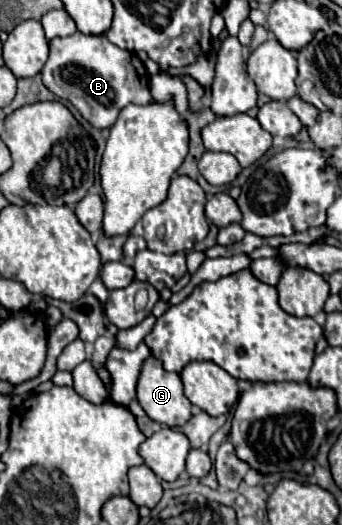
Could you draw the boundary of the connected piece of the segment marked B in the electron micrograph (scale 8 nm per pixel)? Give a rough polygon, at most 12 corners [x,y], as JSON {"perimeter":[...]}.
{"perimeter":[[104,34],[50,40],[42,82],[100,130],[152,102],[144,64]]}

